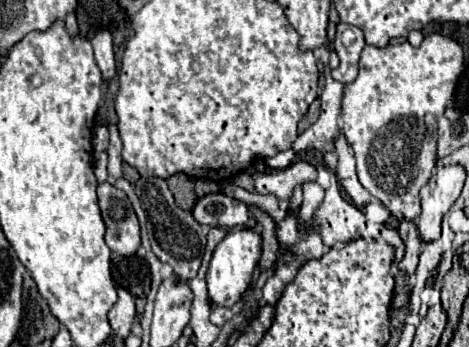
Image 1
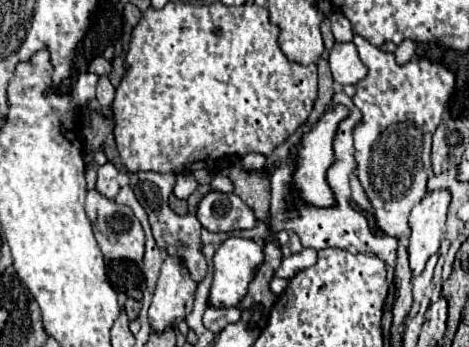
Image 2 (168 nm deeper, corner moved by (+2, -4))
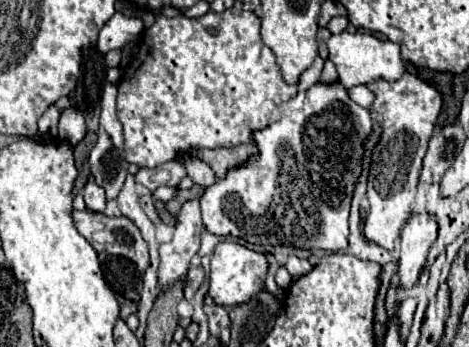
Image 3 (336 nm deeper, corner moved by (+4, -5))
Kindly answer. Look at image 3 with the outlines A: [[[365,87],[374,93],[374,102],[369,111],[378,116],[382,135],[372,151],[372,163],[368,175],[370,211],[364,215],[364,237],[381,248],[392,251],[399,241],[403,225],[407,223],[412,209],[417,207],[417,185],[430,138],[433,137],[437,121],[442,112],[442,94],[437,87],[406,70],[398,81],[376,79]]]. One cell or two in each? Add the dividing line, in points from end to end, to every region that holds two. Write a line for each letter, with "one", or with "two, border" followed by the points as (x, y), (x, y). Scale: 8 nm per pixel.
A: one

